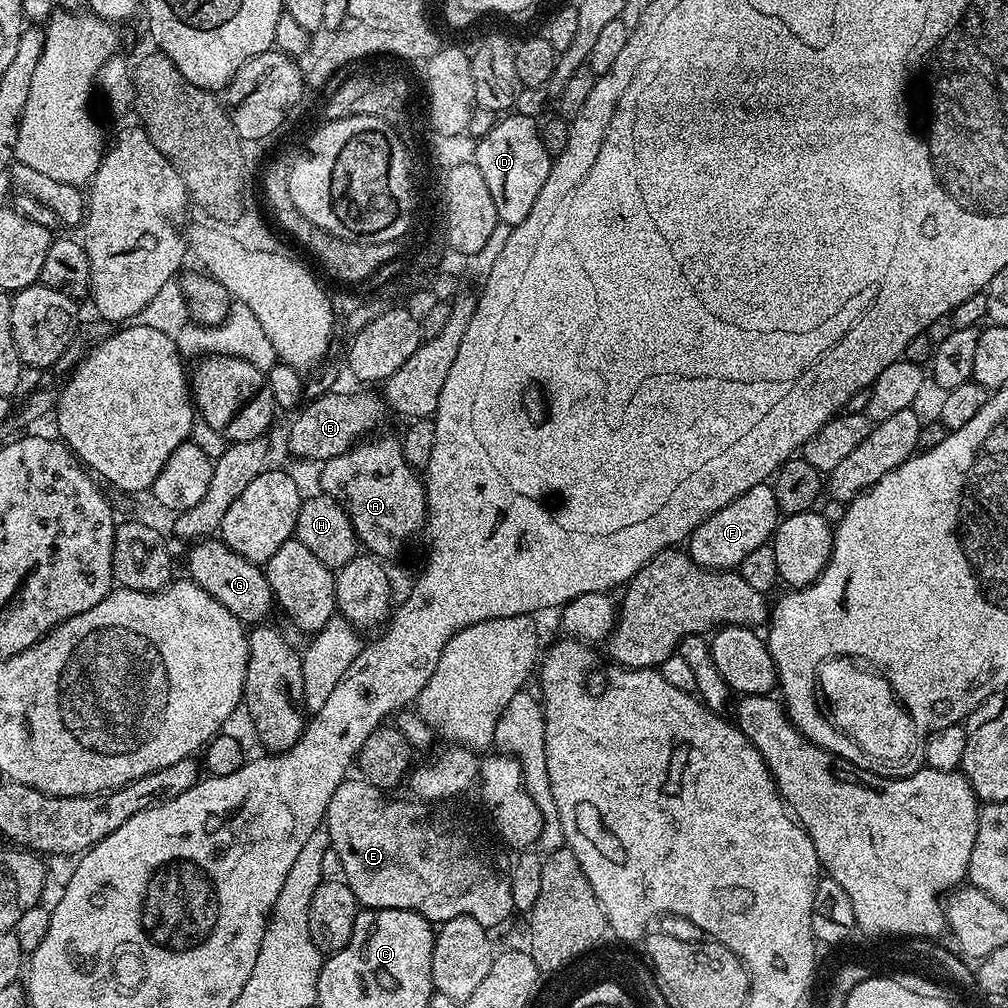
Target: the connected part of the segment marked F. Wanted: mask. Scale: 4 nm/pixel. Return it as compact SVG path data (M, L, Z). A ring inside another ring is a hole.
M771 483L755 484L742 495L735 496L722 510L710 514L708 520L703 520L688 537L686 551L700 568L739 569L746 554L771 541L781 519L782 513L774 498Z

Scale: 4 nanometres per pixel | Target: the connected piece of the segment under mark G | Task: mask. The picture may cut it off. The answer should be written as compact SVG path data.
M209 538L193 543L188 552L187 575L206 594L218 598L230 614L234 614L245 626L256 626L274 612L274 597L270 590L270 582L266 578L261 565L242 558L237 552L232 552L224 541L219 538Z

